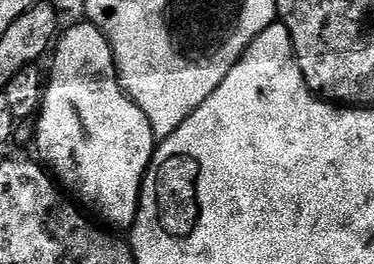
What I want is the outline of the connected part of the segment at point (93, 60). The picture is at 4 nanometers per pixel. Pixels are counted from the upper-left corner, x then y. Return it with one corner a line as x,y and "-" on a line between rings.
79,22
79,26
70,26
67,30
65,27
61,31
52,50
54,63
51,64
50,70
48,66
46,94
42,98
42,108
36,115
39,154
37,157
46,158
45,165
49,173
87,211
95,210
107,227
115,226
110,228
126,232
136,220
138,197
142,194
142,180
154,156
156,139
148,124
148,116
140,112
137,104
122,91
122,85
118,83
118,71
114,68
114,53
110,42
91,22

